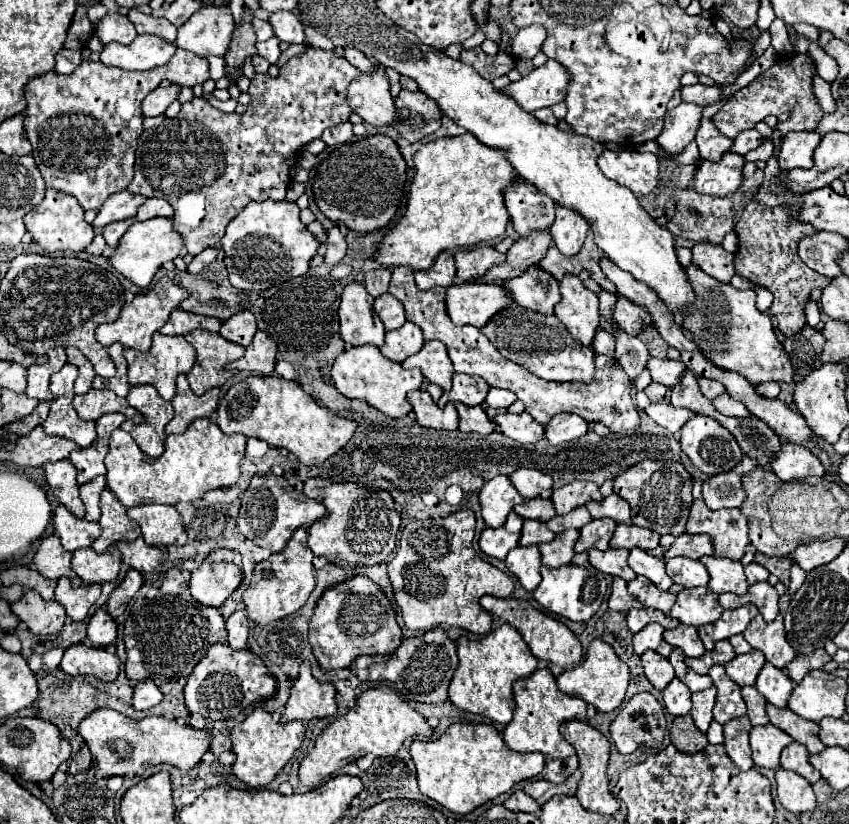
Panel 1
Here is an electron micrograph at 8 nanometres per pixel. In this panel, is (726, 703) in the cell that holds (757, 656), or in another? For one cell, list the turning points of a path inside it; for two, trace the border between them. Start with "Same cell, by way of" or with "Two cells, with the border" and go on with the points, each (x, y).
Two cells, with the border (725, 665), (727, 675), (733, 681), (735, 681), (737, 685), (740, 685), (741, 687)

